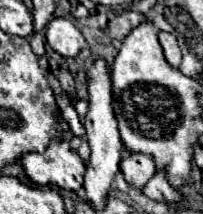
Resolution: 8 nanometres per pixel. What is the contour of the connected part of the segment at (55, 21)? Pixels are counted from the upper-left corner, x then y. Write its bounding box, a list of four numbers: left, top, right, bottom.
[46,18,86,56]

